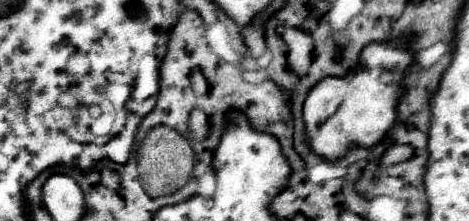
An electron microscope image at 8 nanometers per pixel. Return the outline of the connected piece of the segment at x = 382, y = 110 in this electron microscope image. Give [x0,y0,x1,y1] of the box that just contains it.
[302,40,412,162]

